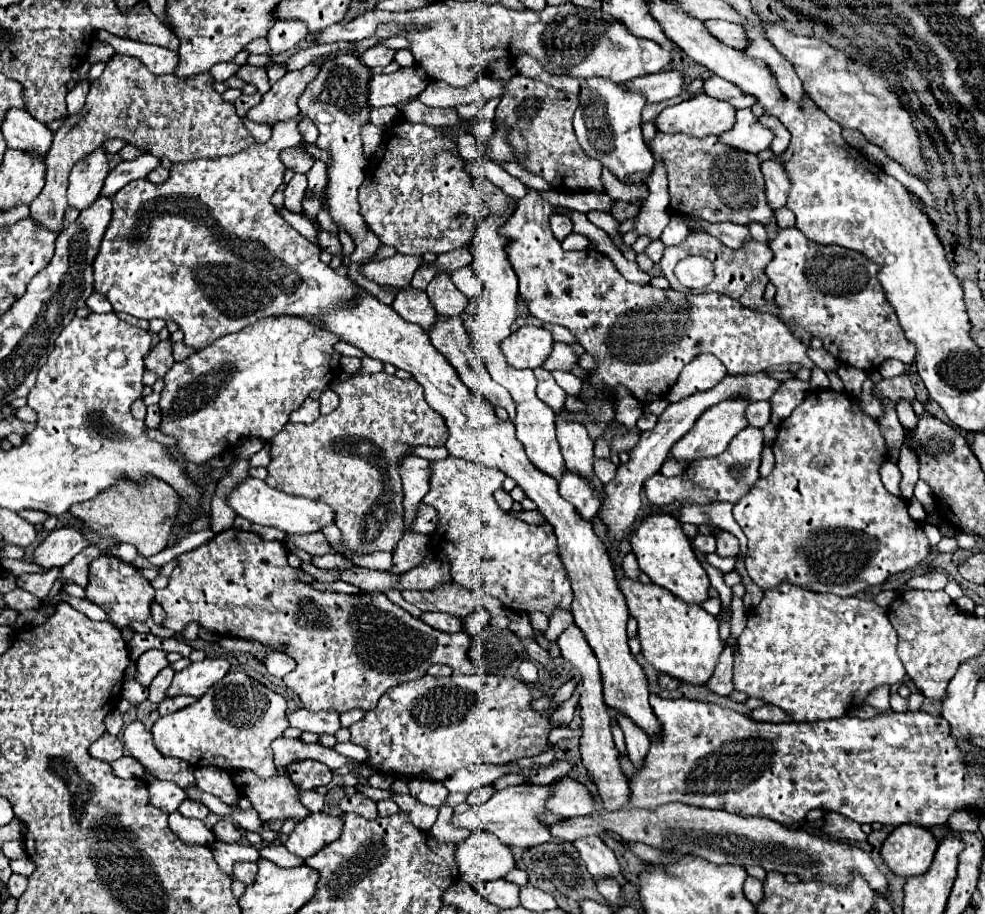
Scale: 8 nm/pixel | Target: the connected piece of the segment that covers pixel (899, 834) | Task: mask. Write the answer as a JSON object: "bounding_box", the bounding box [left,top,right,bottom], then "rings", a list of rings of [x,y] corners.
{"bounding_box":[882,823,938,877],"rings":[[[904,823],[896,827],[882,845],[882,857],[886,865],[900,877],[922,875],[928,871],[938,841],[930,829],[918,827],[914,823]]]}

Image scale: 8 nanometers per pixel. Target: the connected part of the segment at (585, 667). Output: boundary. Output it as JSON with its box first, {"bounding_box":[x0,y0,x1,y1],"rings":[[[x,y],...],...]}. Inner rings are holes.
{"bounding_box":[558,625,630,811],"rings":[[[570,625],[560,637],[558,637],[558,647],[562,651],[562,657],[566,661],[572,663],[574,675],[580,677],[578,681],[578,691],[580,691],[580,717],[582,717],[582,737],[580,737],[580,759],[588,771],[590,781],[596,785],[604,809],[606,811],[618,811],[622,807],[628,805],[630,801],[630,787],[628,787],[628,779],[624,775],[624,771],[620,769],[620,753],[614,745],[612,739],[612,729],[610,729],[610,709],[604,703],[602,697],[602,679],[600,679],[600,671],[598,671],[598,663],[596,657],[592,655],[592,649],[588,647],[584,635],[580,633],[580,629],[576,625]]]}

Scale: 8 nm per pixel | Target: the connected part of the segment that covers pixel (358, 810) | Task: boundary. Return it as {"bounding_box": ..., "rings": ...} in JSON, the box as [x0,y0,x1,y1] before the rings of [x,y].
{"bounding_box":[340,795,378,819],"rings":[[[346,795],[342,801],[340,801],[340,809],[344,813],[356,813],[356,815],[362,815],[364,819],[376,819],[378,811],[376,811],[376,803],[364,795]]]}

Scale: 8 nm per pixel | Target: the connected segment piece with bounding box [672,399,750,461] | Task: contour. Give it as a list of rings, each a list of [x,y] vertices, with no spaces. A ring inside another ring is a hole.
[[[726,399],[722,403],[716,403],[716,407],[706,409],[698,417],[694,427],[672,447],[672,457],[678,461],[694,461],[694,459],[702,459],[702,457],[720,455],[728,447],[732,437],[748,425],[748,421],[744,417],[744,411],[748,405],[750,405],[750,399]]]

